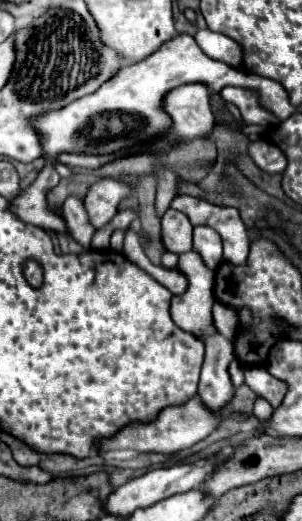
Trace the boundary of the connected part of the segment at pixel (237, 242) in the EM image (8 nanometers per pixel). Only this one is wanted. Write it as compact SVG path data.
M216 208L218 234L222 238L223 258L232 264L244 264L248 258L250 240L248 231L236 208Z

